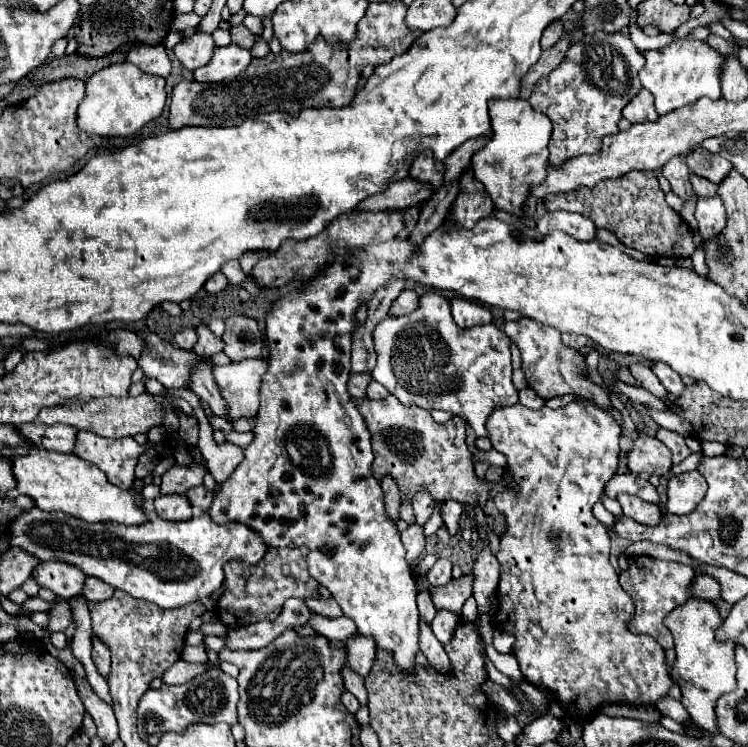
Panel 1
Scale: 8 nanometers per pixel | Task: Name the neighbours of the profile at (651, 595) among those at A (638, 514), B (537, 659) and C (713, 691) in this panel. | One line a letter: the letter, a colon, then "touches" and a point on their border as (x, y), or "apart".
A: apart
B: touches (632, 616)
C: touches (667, 614)

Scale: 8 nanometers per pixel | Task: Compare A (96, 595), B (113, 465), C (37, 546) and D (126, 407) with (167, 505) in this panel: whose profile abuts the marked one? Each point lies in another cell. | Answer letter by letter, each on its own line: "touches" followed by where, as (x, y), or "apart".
A: apart
B: apart
C: touches (171, 520)
D: apart

